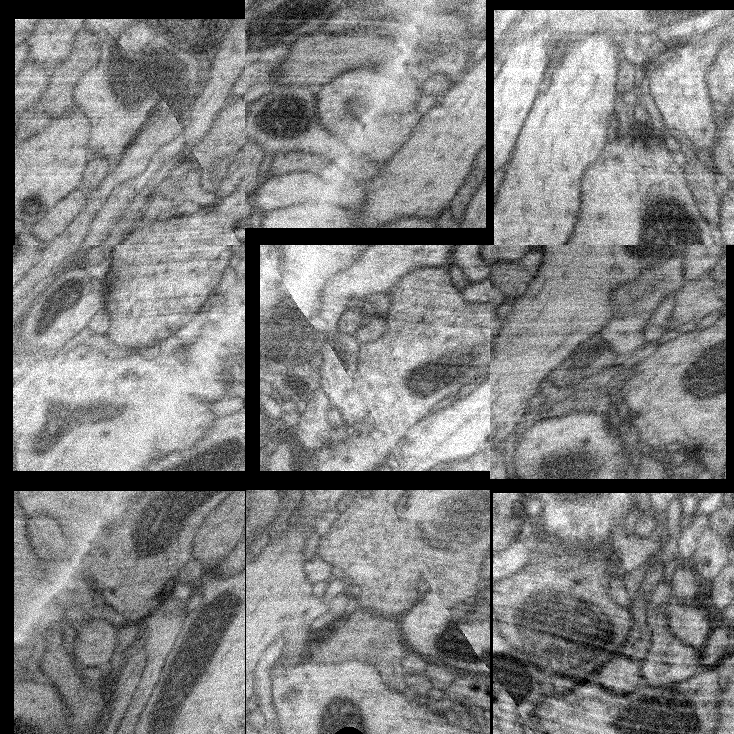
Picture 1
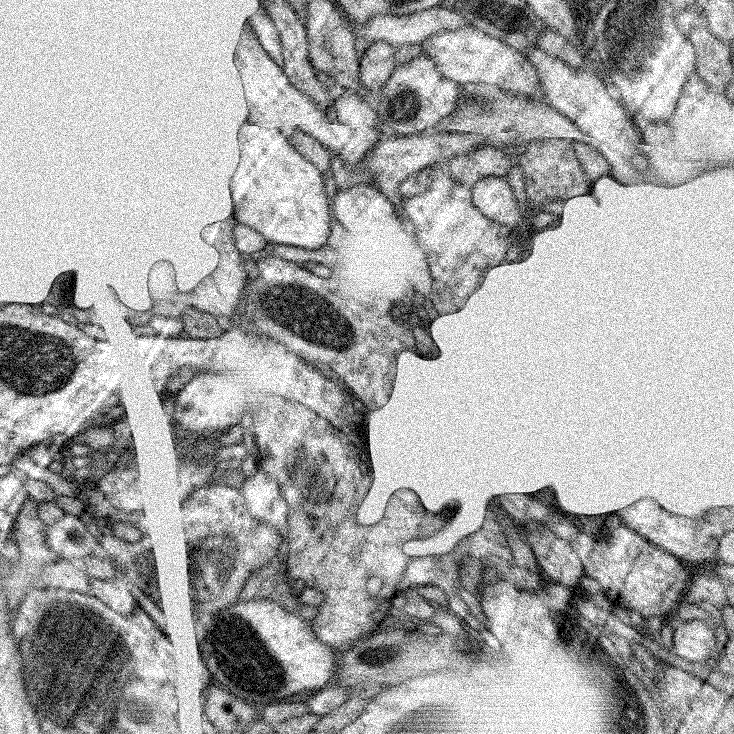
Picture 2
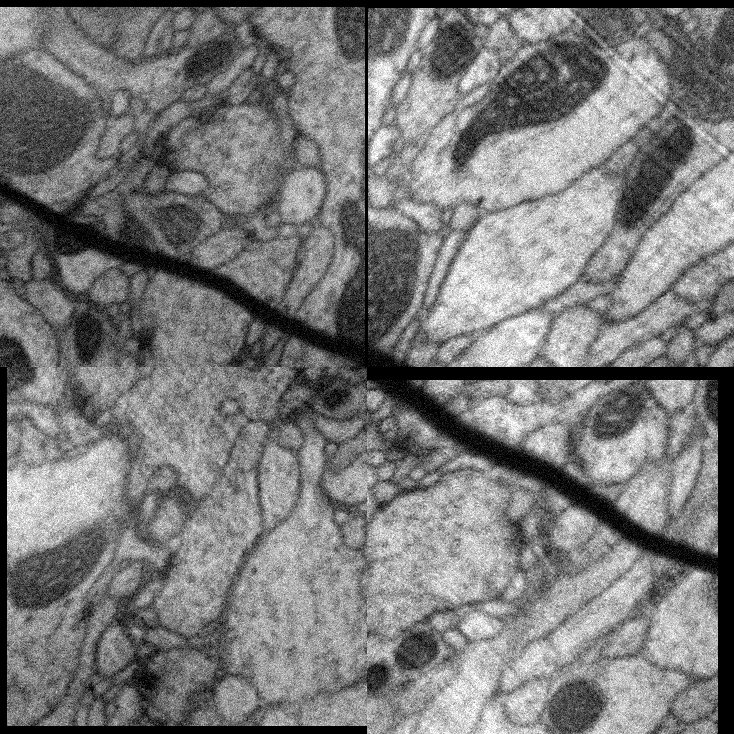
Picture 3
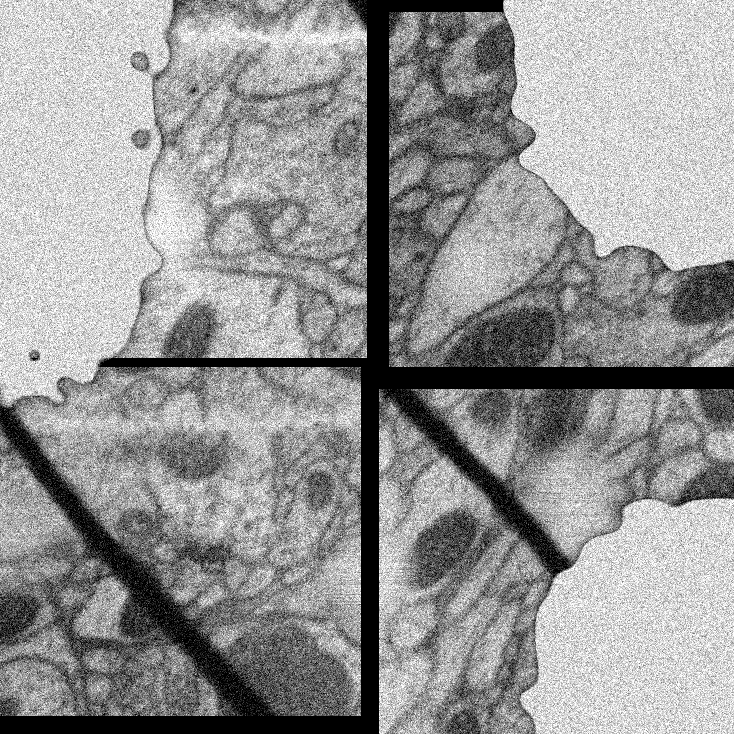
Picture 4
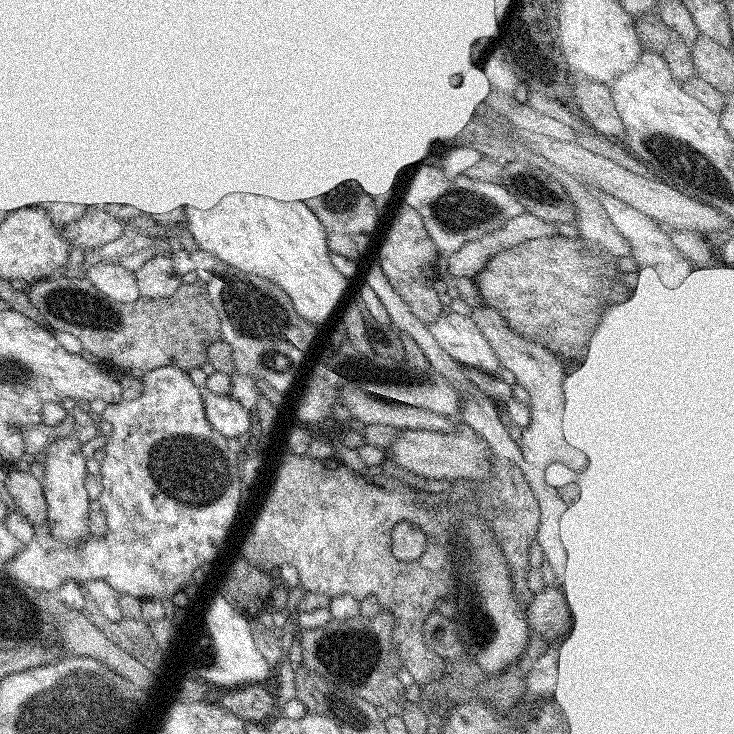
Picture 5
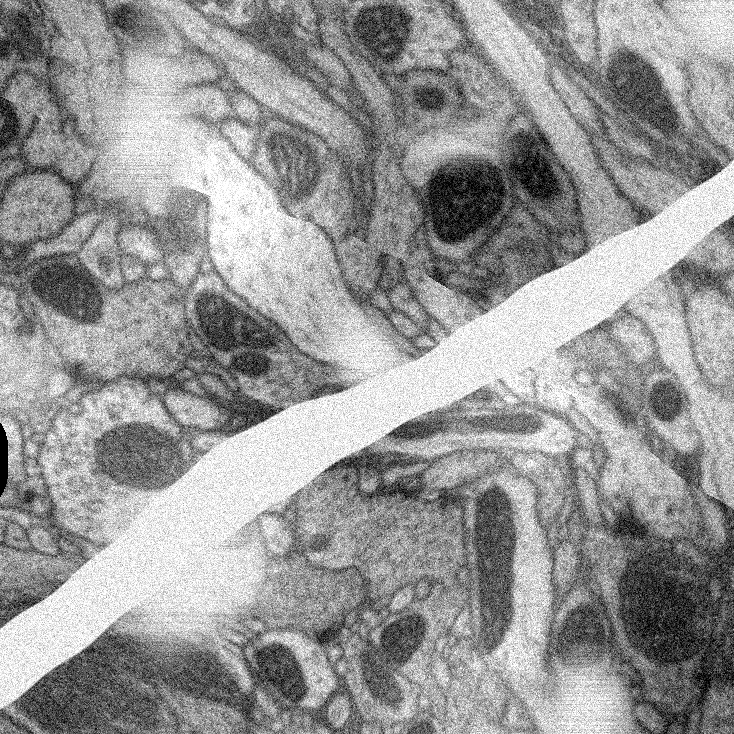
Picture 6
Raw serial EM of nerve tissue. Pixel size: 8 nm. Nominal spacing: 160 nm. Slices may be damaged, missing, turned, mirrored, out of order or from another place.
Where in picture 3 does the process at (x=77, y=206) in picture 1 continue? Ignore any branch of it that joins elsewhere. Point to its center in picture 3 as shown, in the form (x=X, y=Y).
(x=525, y=706)

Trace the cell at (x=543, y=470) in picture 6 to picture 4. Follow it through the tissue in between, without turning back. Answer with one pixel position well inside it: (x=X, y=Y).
(x=36, y=497)

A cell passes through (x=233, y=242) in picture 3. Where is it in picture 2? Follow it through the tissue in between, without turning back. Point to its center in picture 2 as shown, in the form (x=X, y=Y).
(x=266, y=502)

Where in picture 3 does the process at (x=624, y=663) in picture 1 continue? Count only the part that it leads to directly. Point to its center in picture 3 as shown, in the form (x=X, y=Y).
(x=109, y=147)

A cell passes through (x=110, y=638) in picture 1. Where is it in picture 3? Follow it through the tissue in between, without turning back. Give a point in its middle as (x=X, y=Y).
(x=114, y=651)

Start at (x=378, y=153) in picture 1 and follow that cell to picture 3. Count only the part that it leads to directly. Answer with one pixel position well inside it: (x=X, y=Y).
(x=635, y=358)

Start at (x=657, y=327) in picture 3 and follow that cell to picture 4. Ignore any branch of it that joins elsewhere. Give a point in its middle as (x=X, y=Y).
(x=409, y=171)

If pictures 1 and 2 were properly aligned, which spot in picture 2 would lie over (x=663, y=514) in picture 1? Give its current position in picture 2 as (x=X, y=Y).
(x=67, y=472)

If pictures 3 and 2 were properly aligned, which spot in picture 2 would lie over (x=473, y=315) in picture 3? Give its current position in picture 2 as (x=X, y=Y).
(x=321, y=227)

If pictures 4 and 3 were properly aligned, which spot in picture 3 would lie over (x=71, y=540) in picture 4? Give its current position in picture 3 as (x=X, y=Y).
(x=163, y=293)

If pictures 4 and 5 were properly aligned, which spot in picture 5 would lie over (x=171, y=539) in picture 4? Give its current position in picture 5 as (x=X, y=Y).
(x=198, y=562)

